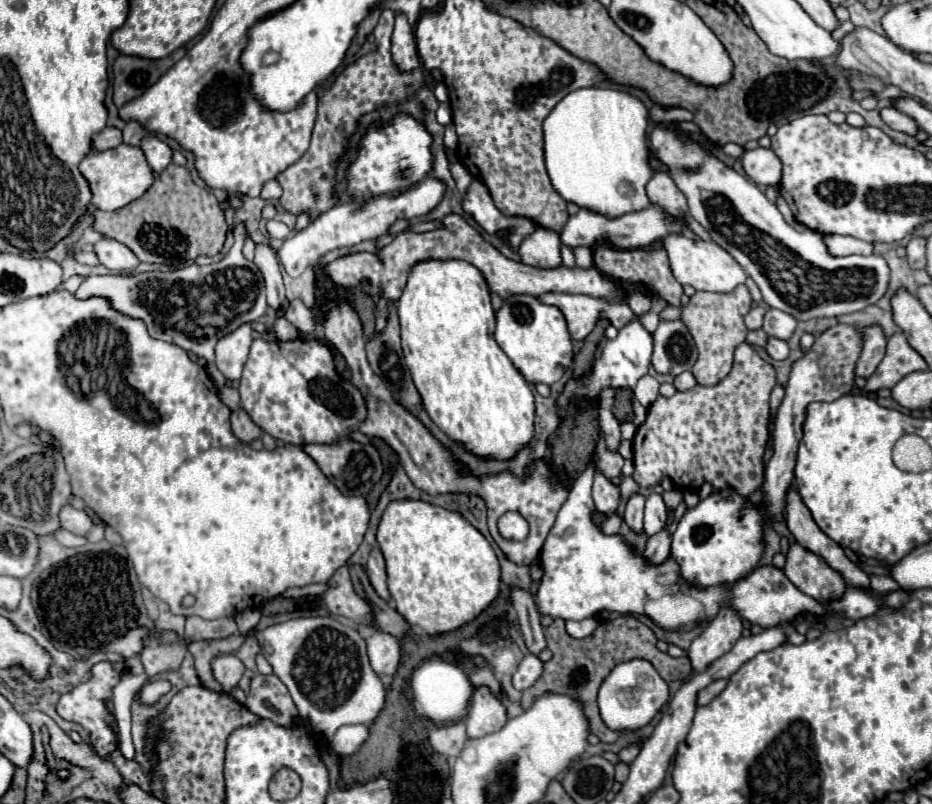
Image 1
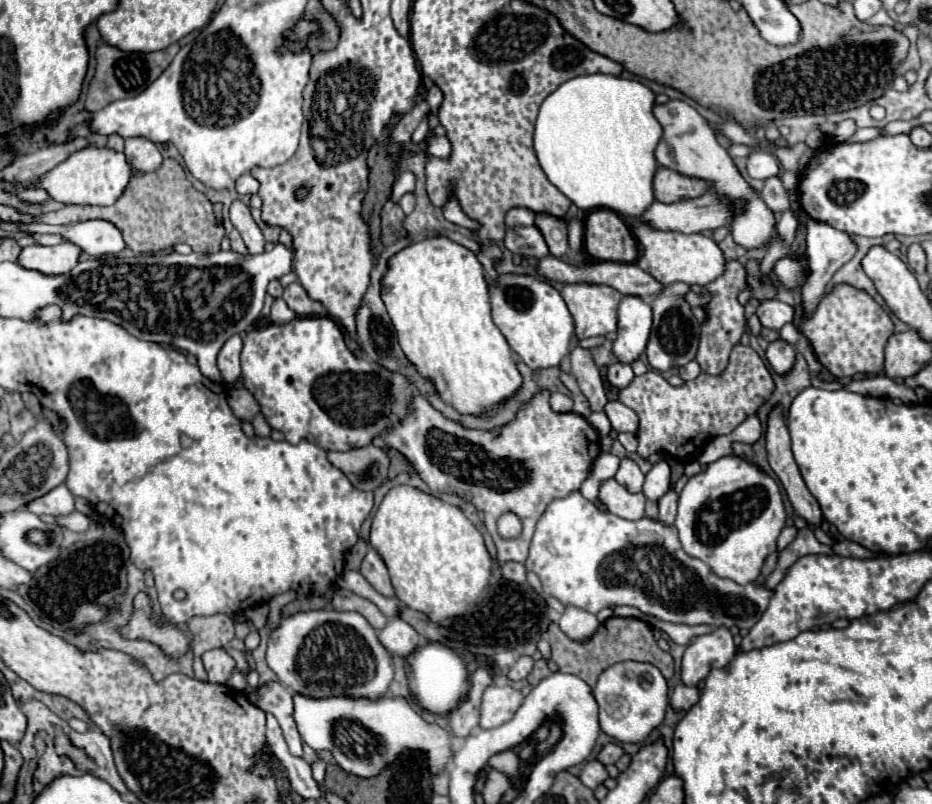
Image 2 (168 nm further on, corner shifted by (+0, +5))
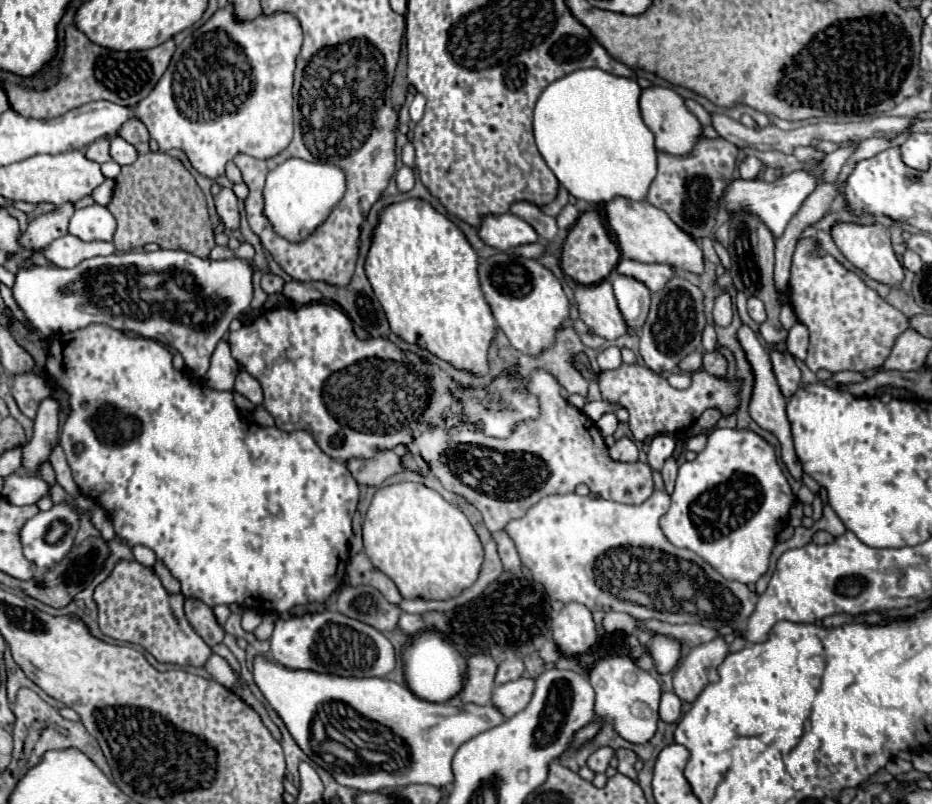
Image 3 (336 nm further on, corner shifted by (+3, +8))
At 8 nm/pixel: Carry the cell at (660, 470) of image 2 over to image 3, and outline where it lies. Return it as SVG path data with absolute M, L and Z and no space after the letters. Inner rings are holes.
M657 435L657 437L653 437L653 441L649 445L649 453L647 453L649 467L651 469L661 469L663 461L673 455L673 449L675 449L675 437L673 435Z

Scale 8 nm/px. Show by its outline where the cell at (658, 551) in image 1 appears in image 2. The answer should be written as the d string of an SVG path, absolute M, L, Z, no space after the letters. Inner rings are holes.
M668 490L660 502L658 502L658 520L662 524L674 524L674 518L676 518L676 502L678 502L678 496L674 494L674 490Z

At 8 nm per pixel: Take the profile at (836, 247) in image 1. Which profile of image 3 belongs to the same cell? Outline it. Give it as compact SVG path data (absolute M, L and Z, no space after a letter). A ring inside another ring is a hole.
M795 323L789 329L789 337L787 337L787 351L793 353L795 359L805 361L807 357L807 345L809 345L809 333L807 327L801 323Z

